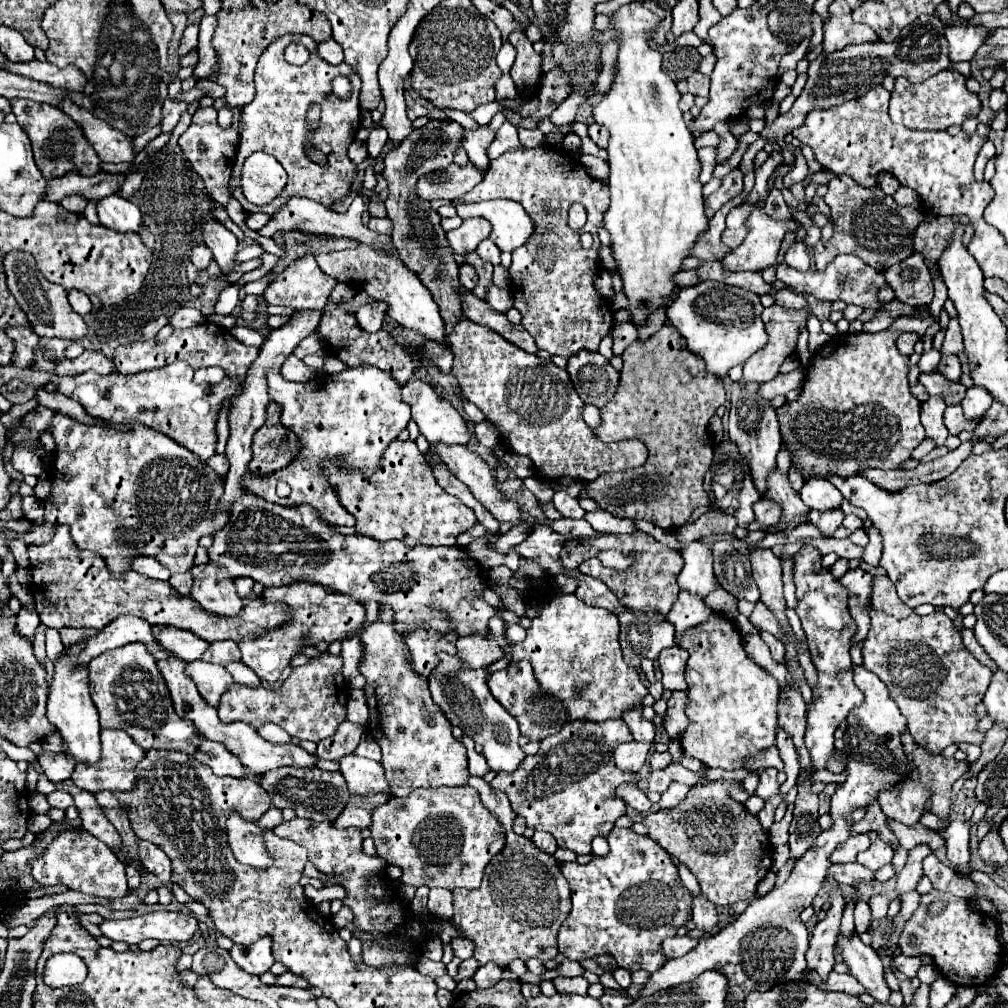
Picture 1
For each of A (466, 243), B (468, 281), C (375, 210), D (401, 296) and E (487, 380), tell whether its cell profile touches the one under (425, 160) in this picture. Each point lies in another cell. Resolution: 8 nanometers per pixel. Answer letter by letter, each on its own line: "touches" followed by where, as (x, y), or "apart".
A: touches (448, 243)
B: touches (459, 278)
C: touches (386, 209)
D: touches (426, 290)
E: touches (455, 326)

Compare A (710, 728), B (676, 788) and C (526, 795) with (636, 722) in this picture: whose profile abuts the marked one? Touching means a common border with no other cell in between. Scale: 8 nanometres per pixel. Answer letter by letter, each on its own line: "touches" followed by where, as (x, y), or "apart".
A: apart
B: apart
C: touches (628, 728)

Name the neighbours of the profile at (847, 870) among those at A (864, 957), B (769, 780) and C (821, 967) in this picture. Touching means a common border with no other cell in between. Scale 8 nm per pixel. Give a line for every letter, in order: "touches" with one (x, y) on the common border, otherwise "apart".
A: apart
B: apart
C: touches (835, 881)

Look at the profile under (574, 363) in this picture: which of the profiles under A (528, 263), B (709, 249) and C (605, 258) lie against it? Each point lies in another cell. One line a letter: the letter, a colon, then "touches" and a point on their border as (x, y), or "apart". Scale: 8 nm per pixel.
A: touches (582, 350)
B: apart
C: apart

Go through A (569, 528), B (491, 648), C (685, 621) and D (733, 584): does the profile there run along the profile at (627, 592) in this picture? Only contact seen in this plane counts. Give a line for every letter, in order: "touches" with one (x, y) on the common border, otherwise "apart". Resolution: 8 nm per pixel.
A: touches (592, 536)
B: apart
C: touches (673, 604)
D: apart

